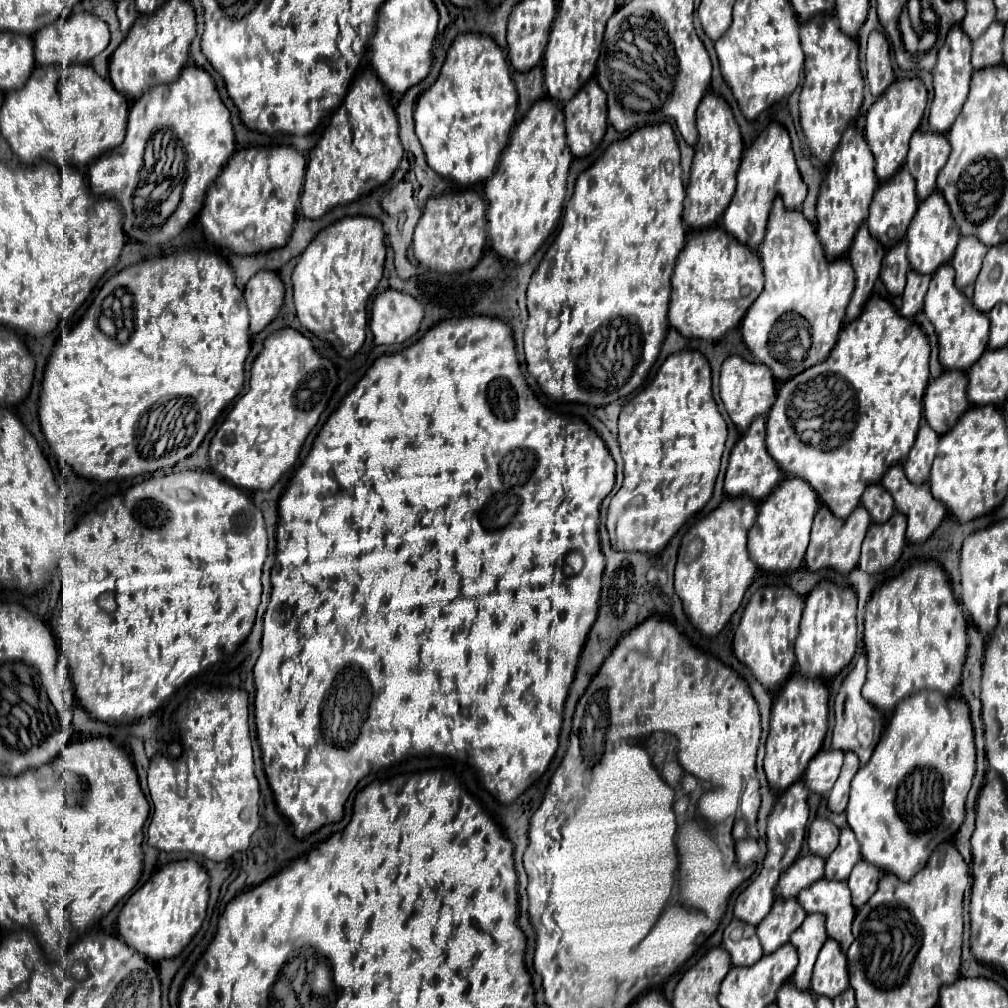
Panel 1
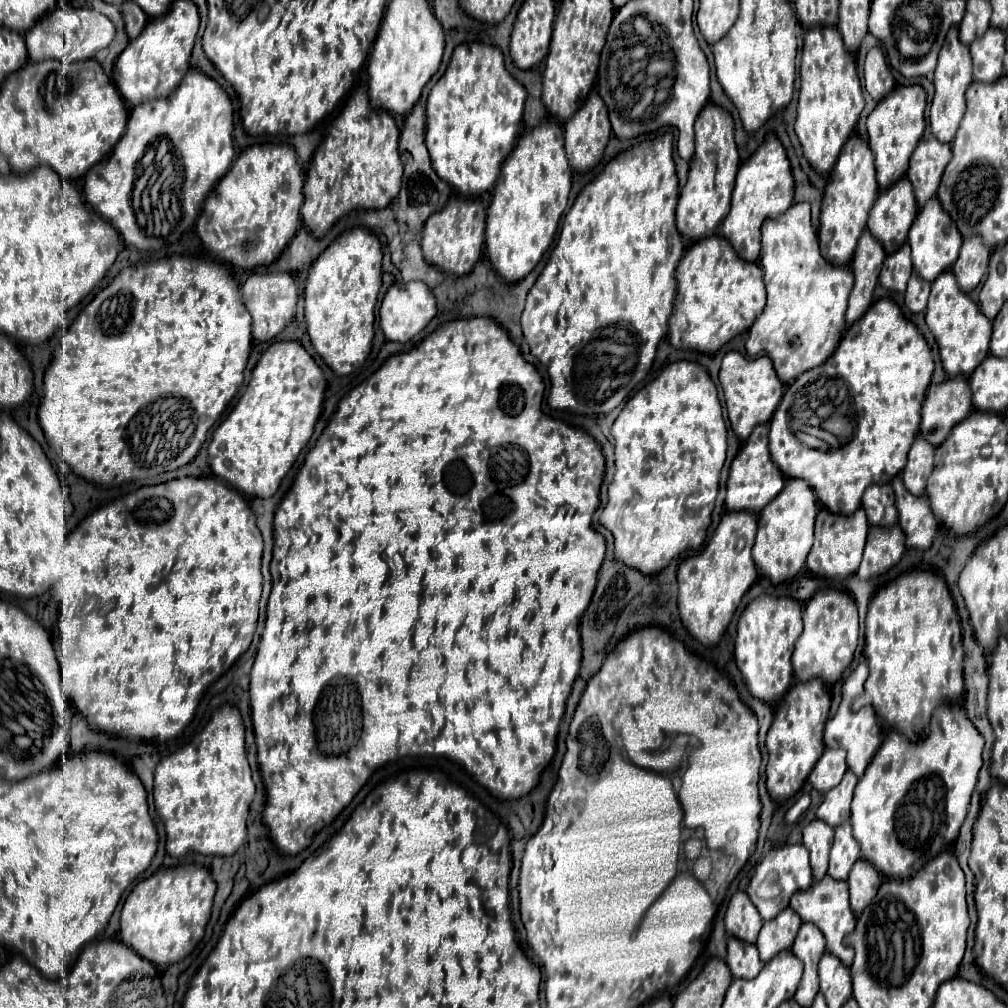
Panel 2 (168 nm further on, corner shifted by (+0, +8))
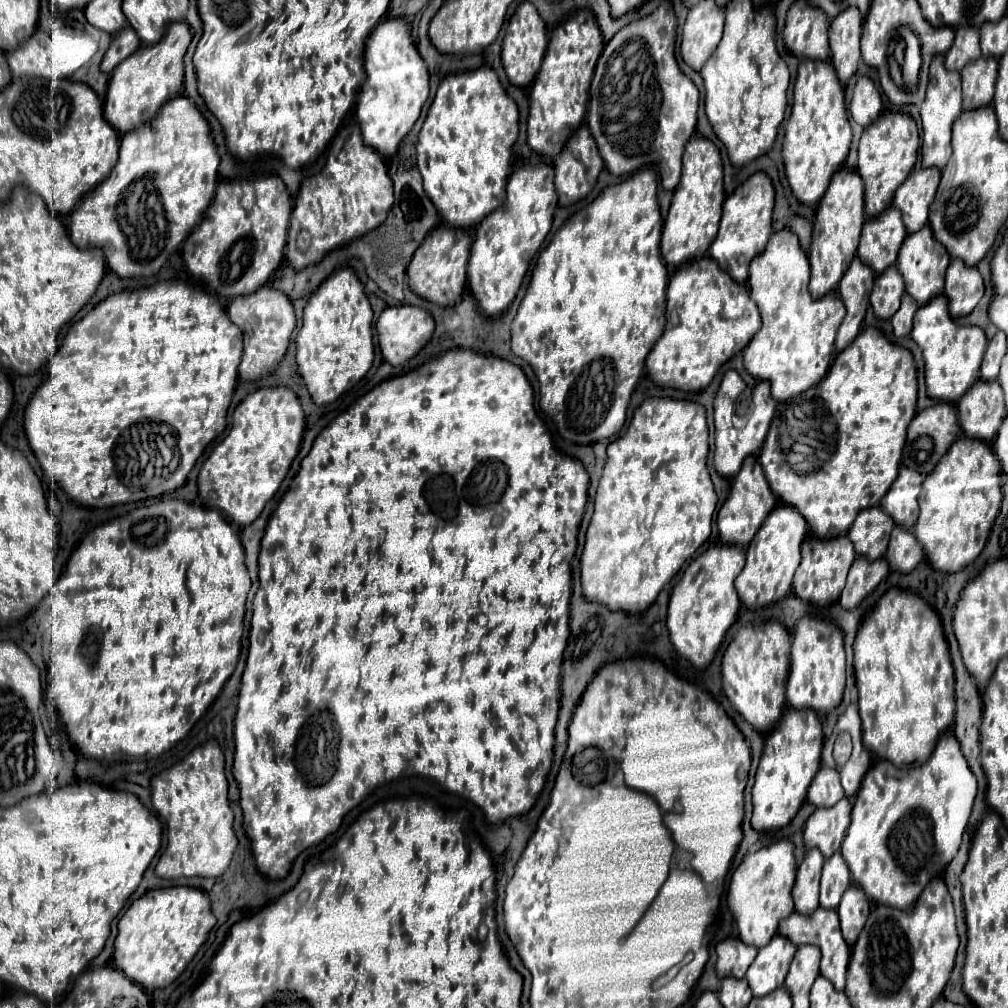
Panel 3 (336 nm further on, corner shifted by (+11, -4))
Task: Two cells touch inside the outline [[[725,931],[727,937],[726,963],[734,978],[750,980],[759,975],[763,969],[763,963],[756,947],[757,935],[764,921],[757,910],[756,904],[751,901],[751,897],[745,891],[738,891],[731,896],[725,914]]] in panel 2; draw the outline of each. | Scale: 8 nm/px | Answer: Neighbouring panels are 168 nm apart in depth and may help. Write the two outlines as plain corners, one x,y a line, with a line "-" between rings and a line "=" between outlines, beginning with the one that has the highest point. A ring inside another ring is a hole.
738,891
731,896
725,914
725,931
745,942
755,943
764,921
756,904
745,891
=
728,935
726,963
734,978
750,980
759,975
763,963
756,944

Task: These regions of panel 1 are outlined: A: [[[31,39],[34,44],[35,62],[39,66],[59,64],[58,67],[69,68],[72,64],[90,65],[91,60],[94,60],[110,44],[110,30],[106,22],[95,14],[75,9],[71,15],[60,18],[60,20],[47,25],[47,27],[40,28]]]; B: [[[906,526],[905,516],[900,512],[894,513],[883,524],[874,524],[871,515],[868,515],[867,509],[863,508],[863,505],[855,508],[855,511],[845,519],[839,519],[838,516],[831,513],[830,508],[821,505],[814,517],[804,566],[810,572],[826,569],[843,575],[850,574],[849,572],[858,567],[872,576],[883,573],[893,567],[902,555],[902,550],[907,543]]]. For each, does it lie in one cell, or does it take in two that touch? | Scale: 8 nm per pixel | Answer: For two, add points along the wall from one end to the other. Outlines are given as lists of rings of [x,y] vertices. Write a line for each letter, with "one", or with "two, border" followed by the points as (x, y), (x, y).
A: one
B: two, border (871, 522), (861, 543), (858, 566)

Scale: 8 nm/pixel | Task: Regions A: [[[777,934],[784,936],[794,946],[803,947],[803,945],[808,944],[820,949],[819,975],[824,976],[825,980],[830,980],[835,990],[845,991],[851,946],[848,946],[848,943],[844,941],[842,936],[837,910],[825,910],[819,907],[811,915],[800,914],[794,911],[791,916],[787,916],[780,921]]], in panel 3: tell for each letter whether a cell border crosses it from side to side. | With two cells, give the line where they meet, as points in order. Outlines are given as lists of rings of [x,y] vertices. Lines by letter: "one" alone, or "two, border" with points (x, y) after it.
A: one

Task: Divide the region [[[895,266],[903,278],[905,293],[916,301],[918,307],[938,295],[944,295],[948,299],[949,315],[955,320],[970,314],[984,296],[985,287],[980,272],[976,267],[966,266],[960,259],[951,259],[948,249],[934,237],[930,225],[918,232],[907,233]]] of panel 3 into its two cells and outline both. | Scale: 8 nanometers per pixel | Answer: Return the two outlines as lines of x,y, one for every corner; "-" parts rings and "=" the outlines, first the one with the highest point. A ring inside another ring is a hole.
930,225
924,226
918,232
907,233
895,266
903,278
905,293
916,301
918,307
927,304
929,300
938,295
943,295
945,273
947,273
950,261
951,256
948,249
936,240
=
951,259
943,289
943,295
948,299
950,317
957,320
974,310
984,296
982,279
976,267
966,266
960,259

